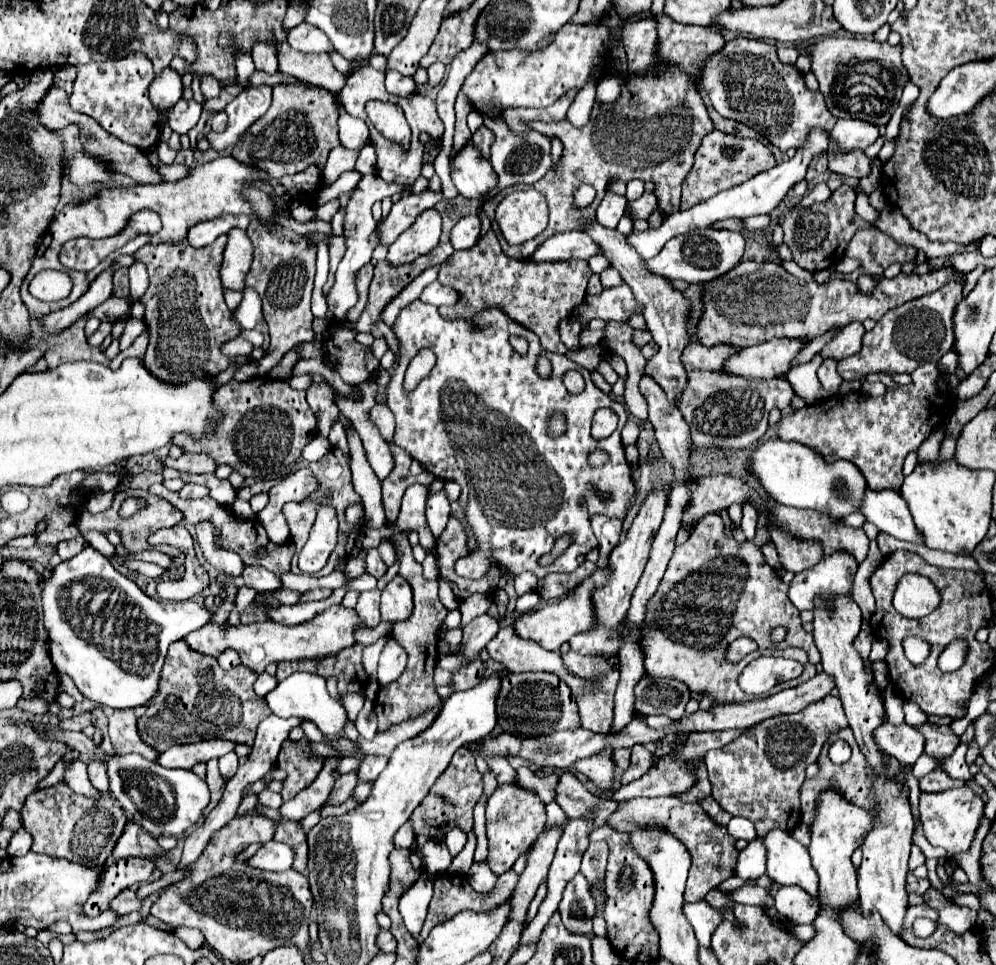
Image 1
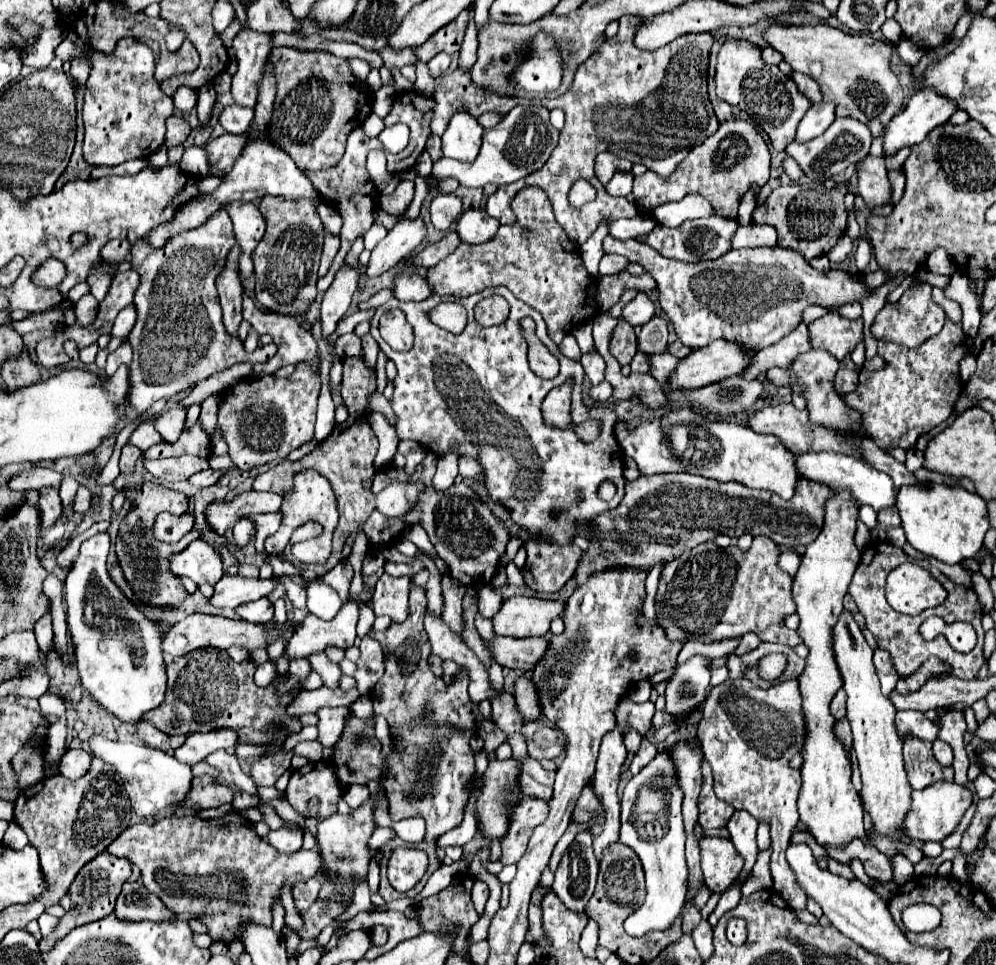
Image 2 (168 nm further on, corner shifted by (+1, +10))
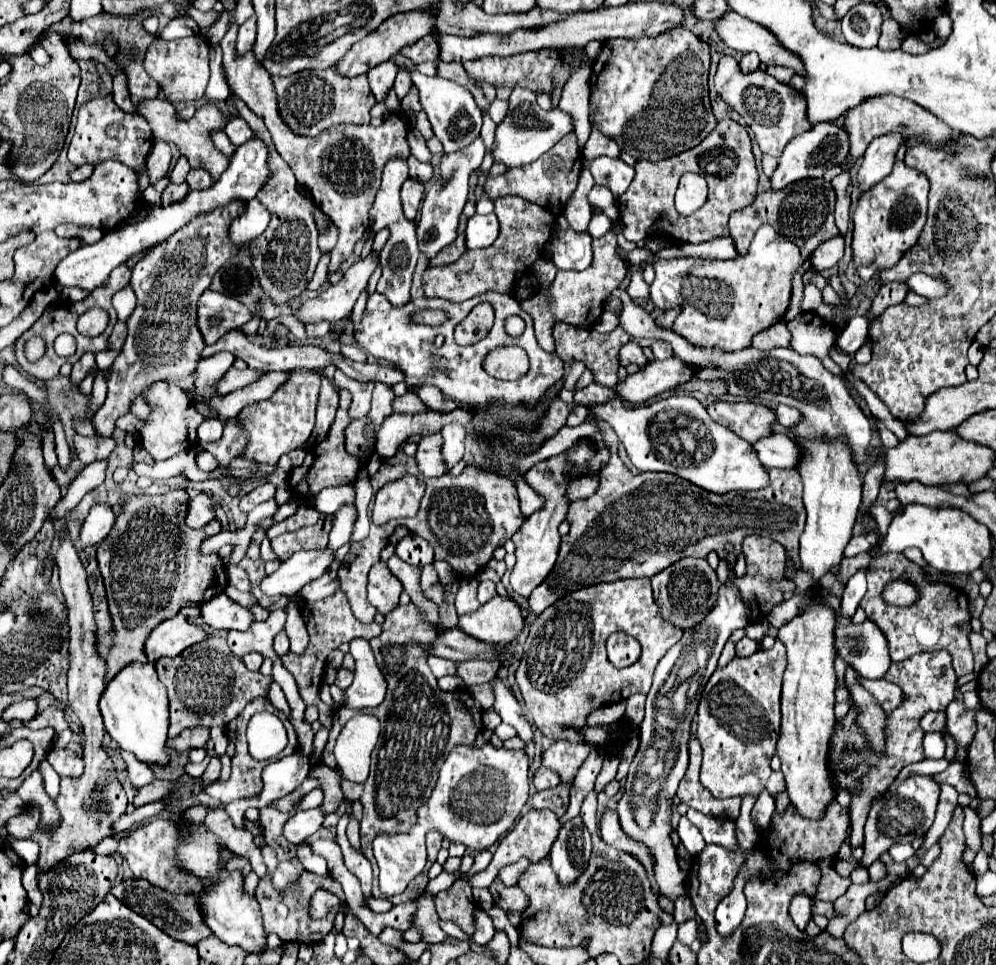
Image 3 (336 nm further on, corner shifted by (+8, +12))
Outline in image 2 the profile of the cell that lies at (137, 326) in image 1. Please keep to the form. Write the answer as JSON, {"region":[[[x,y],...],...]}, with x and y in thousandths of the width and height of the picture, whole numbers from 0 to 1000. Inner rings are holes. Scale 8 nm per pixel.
{"region":[[[129,317],[129,319],[120,321],[120,325],[118,325],[116,334],[114,334],[114,340],[112,340],[112,348],[129,348],[135,334],[137,334],[135,317]]]}

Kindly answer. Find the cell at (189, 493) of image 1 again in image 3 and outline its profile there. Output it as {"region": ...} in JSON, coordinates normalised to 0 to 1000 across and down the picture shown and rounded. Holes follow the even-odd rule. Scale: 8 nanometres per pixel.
{"region":[[[230,435],[230,437],[226,437],[226,448],[224,448],[222,456],[218,456],[214,460],[206,460],[206,458],[200,458],[200,460],[216,473],[216,477],[220,479],[220,485],[228,485],[230,479],[242,468],[244,458],[246,458],[246,452],[240,450],[238,439],[234,435]]]}

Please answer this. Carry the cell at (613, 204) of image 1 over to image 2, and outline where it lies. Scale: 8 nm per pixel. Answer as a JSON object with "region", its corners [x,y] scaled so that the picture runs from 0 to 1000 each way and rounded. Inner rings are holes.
{"region":[[[604,232],[604,234],[594,242],[594,247],[590,247],[590,251],[582,255],[582,265],[584,265],[586,276],[590,278],[590,282],[592,282],[594,288],[600,288],[600,272],[602,272],[602,267],[606,265],[604,249],[608,247],[608,242],[610,242],[610,232]]]}

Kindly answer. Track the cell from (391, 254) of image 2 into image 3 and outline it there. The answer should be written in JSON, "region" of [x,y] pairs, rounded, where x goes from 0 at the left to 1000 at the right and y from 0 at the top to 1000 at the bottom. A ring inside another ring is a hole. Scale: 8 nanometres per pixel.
{"region":[[[372,261],[368,267],[360,267],[344,286],[340,294],[330,296],[326,303],[320,303],[318,309],[308,311],[296,327],[304,334],[320,334],[320,332],[342,332],[352,325],[354,315],[358,313],[360,305],[368,298],[368,292],[377,278],[381,276],[381,263]]]}

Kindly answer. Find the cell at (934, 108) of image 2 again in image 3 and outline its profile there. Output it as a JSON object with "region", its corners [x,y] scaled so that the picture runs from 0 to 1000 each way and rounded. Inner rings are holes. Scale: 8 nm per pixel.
{"region":[[[895,137],[881,141],[866,160],[866,170],[860,178],[860,187],[864,191],[864,199],[872,197],[881,189],[885,189],[899,170],[899,160],[903,151],[909,147],[905,137]]]}

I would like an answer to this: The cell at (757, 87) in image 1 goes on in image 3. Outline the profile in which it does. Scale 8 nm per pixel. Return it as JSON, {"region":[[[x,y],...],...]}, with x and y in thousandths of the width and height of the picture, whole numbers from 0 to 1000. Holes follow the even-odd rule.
{"region":[[[732,56],[724,58],[720,77],[718,77],[718,93],[736,114],[740,114],[746,120],[746,124],[750,126],[766,160],[784,162],[788,149],[796,141],[812,135],[814,131],[808,122],[808,99],[806,97],[802,97],[792,87],[780,85],[768,73],[758,73],[752,77],[744,75],[742,62],[738,58],[732,58]]]}

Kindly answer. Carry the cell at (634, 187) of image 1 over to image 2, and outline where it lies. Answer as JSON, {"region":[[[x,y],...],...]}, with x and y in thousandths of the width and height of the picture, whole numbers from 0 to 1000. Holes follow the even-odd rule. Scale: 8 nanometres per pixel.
{"region":[[[633,178],[631,180],[616,180],[614,187],[606,195],[612,203],[629,203],[635,199],[635,187],[637,187],[637,182]]]}

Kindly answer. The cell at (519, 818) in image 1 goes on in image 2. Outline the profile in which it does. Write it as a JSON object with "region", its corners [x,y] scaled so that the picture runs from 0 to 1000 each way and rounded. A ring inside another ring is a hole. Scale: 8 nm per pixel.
{"region":[[[524,825],[514,837],[514,856],[504,868],[504,895],[520,895],[538,856],[550,848],[550,833],[540,827]]]}

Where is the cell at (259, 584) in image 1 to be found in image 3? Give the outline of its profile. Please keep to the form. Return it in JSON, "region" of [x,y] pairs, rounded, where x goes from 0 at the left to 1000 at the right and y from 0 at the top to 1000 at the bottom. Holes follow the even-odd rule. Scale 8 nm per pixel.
{"region":[[[344,524],[334,539],[334,549],[330,555],[330,570],[338,570],[340,566],[344,566],[346,562],[350,562],[350,555],[354,551],[354,543],[356,543],[356,524]]]}

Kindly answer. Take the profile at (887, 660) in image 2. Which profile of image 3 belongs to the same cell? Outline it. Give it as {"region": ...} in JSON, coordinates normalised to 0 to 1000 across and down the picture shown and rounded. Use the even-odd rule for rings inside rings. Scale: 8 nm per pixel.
{"region":[[[868,642],[866,647],[838,651],[838,669],[842,682],[860,692],[866,703],[887,703],[895,690],[891,663],[881,647],[874,642]],[[848,661],[854,661],[850,676]]]}

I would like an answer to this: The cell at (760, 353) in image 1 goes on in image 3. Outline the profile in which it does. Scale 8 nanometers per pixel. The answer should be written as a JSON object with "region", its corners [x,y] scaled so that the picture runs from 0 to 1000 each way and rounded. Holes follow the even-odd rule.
{"region":[[[674,369],[670,373],[656,373],[640,388],[632,388],[626,396],[619,398],[619,406],[626,415],[642,419],[670,404],[676,404],[678,400],[684,400],[698,390],[700,383],[690,377],[684,377],[684,373]]]}

